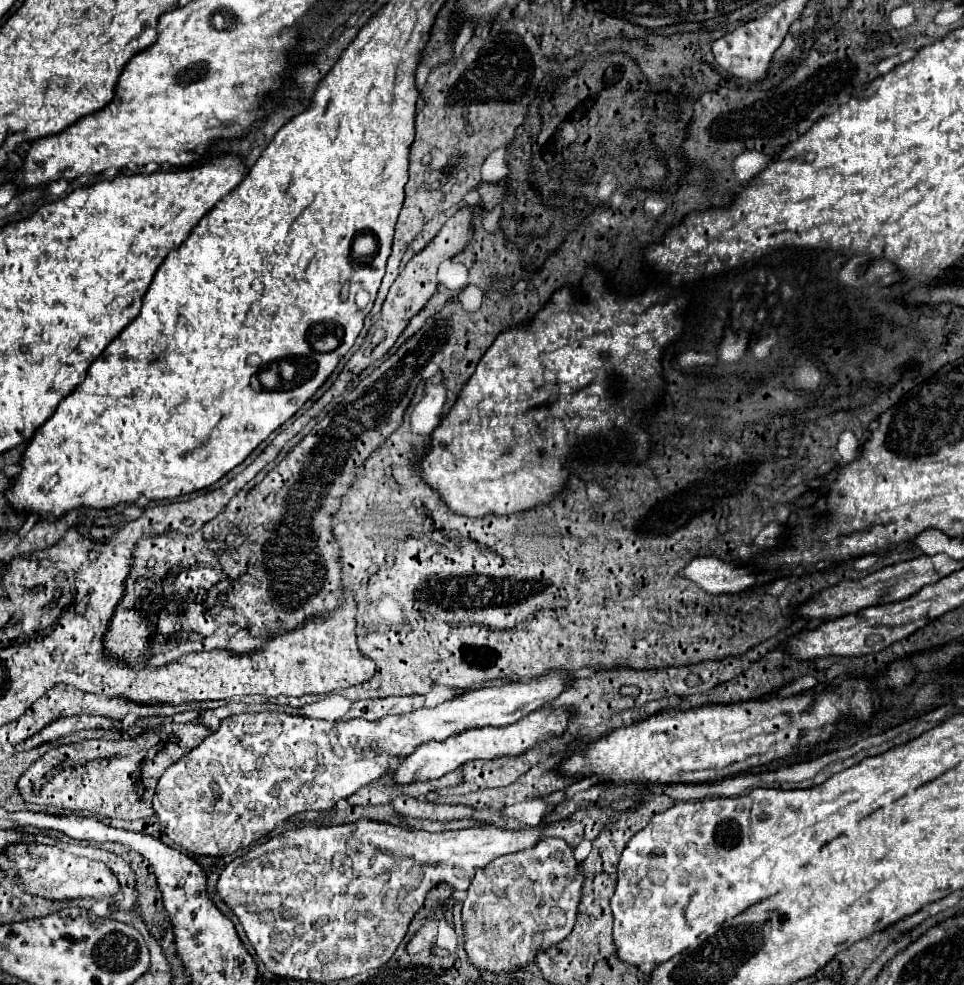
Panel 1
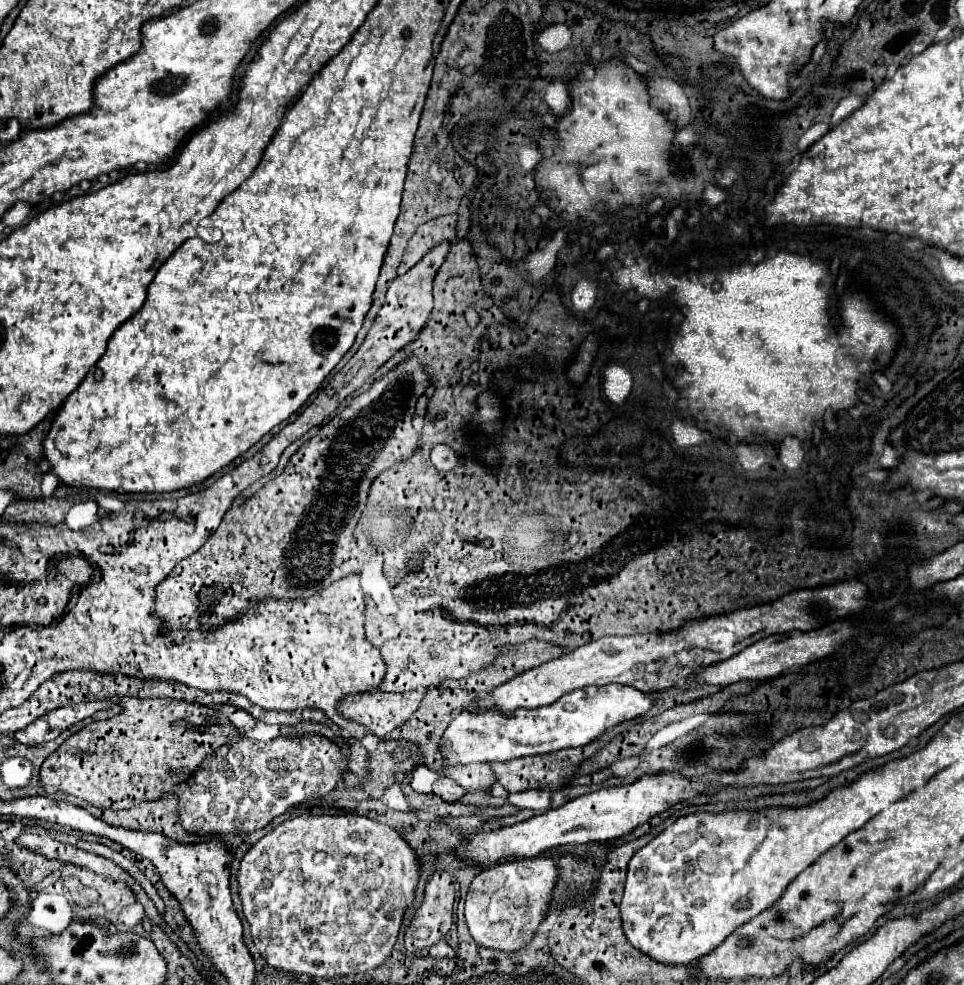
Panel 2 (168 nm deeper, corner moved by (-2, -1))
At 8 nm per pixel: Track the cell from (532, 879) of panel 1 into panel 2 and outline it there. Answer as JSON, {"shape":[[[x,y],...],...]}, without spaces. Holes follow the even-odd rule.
{"shape":[[[552,856],[524,858],[482,870],[468,888],[464,910],[466,924],[476,944],[508,954],[522,950],[536,936],[536,930],[552,906],[558,874],[560,870]]]}

